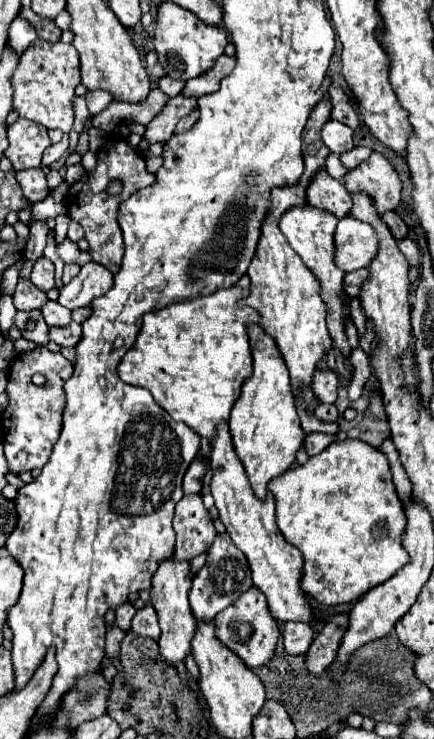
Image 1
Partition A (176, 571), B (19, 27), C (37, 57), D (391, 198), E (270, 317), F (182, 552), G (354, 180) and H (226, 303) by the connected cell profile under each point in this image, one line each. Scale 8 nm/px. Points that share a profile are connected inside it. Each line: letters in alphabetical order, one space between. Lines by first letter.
A
B
C
D G
E
F
H

